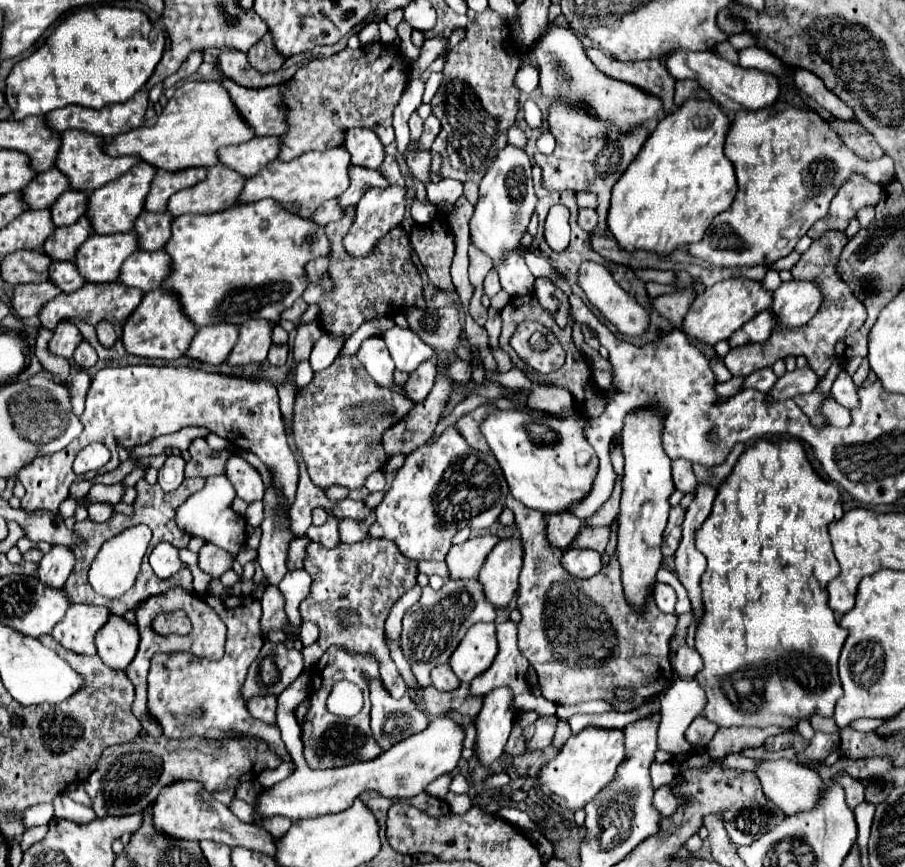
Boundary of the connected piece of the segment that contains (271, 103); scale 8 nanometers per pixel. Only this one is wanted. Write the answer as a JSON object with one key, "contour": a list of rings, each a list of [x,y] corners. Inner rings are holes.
{"contour":[[[221,79],[229,91],[235,107],[243,119],[255,129],[257,135],[283,135],[285,133],[285,109],[281,109],[283,85],[265,89],[245,89],[233,81]]]}

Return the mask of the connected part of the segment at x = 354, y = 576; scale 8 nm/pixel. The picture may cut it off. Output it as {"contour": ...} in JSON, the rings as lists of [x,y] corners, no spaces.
{"contour":[[[369,535],[363,541],[339,543],[333,549],[309,541],[305,551],[305,571],[311,575],[313,583],[309,595],[299,605],[299,613],[305,621],[313,621],[321,633],[313,645],[303,647],[305,669],[315,665],[329,645],[371,653],[381,663],[381,681],[385,689],[395,699],[401,699],[407,693],[407,687],[389,655],[389,647],[381,647],[381,639],[389,609],[407,589],[417,583],[417,561],[409,561],[409,557],[405,557],[397,545],[393,545],[393,541],[373,539]]]}

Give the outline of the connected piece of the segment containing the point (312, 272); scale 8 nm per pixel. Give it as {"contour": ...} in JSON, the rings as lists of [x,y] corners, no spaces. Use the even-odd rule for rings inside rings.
{"contour":[[[321,257],[317,261],[309,261],[309,265],[305,267],[307,269],[307,275],[309,275],[309,281],[317,281],[329,267],[329,259],[327,257]]]}

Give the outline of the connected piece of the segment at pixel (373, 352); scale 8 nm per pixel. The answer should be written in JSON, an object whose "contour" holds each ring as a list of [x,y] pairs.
{"contour":[[[369,337],[361,343],[359,351],[355,353],[355,357],[365,365],[367,373],[381,385],[387,389],[393,389],[395,393],[401,393],[403,397],[409,399],[409,395],[405,393],[405,389],[401,385],[395,383],[393,373],[395,373],[395,365],[393,359],[389,357],[389,351],[385,347],[385,343],[381,341],[381,337]]]}

